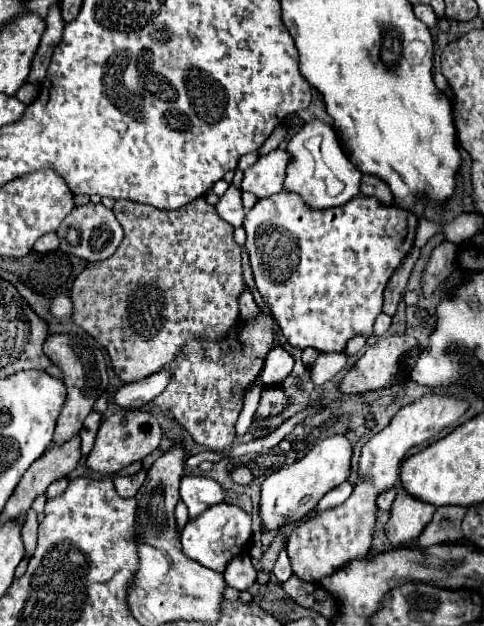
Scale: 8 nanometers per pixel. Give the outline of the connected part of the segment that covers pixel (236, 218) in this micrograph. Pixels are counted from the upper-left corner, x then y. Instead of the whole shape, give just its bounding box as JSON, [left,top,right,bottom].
[215,185,245,227]

